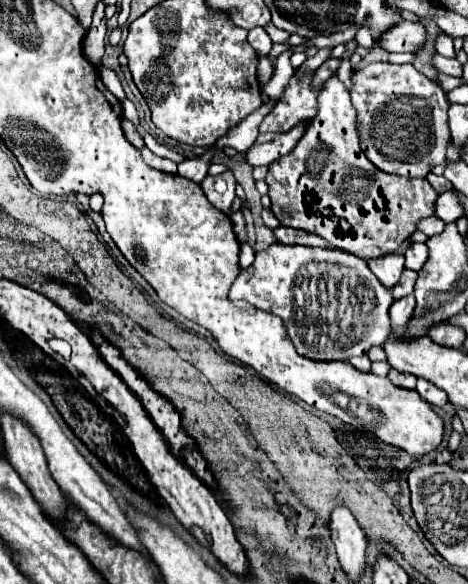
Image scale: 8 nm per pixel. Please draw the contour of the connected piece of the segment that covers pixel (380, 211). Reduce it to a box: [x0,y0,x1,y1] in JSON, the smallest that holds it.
[265,72,439,260]

